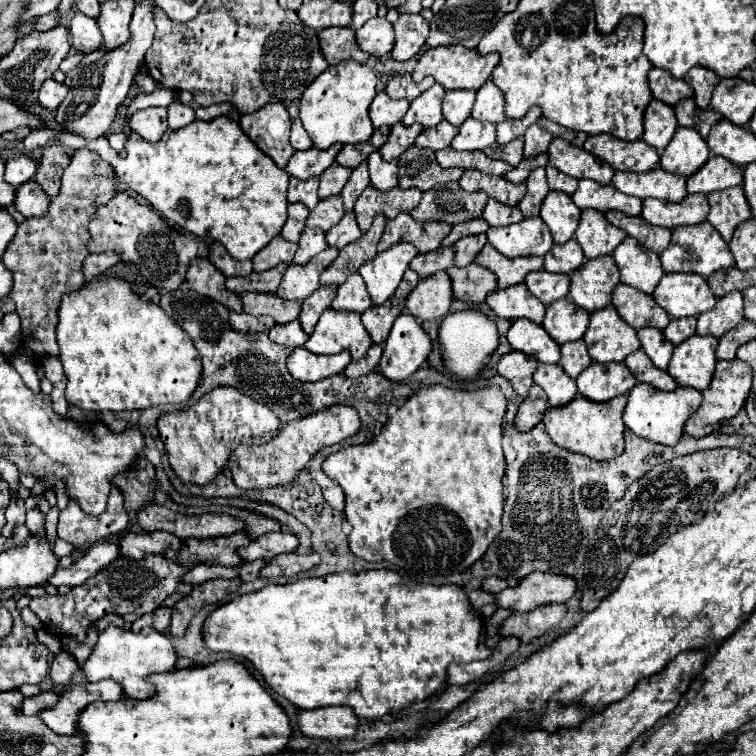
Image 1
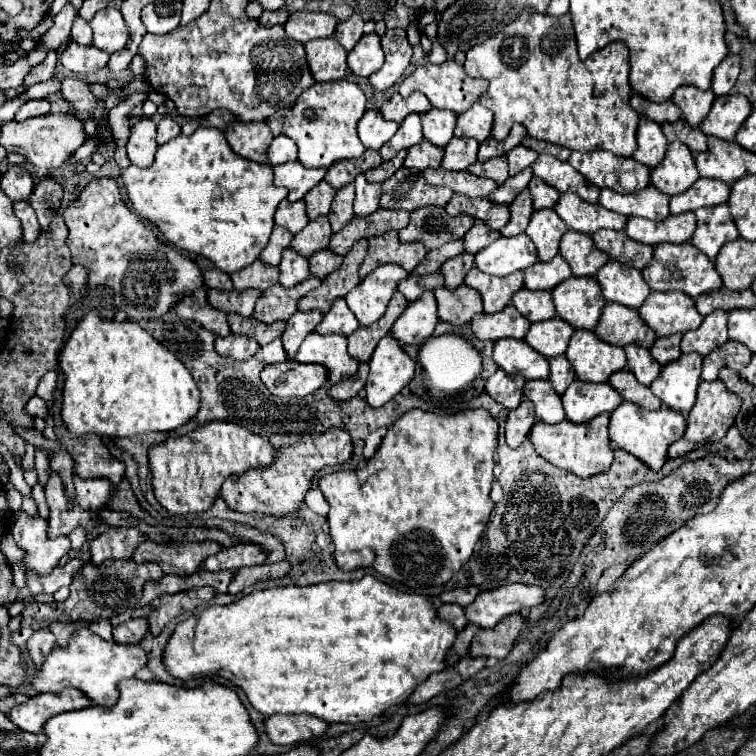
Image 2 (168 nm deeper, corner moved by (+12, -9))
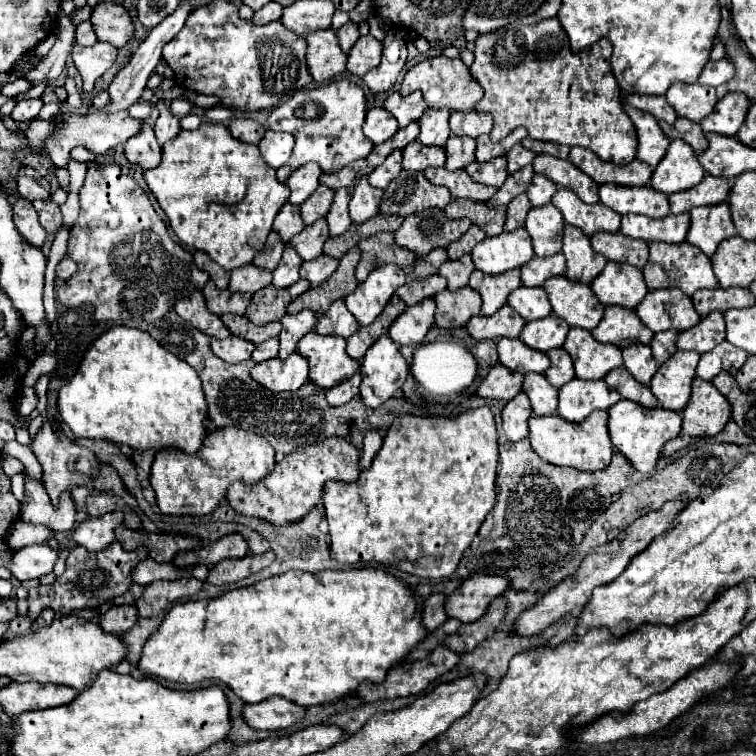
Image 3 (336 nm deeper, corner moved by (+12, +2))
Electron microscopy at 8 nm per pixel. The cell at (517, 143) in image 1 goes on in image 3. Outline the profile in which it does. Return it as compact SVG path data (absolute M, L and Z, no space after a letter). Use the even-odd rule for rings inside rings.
M496 157L492 161L488 161L486 165L480 165L478 161L474 161L474 163L470 163L466 167L466 173L478 183L498 189L508 177L508 173L506 173L506 157Z

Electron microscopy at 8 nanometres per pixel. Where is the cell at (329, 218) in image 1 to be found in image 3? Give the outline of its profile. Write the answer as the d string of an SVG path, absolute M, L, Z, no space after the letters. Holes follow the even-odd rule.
M324 219L308 225L302 233L292 237L290 245L296 249L296 253L302 257L302 261L312 261L322 255L324 241L328 239L328 225Z

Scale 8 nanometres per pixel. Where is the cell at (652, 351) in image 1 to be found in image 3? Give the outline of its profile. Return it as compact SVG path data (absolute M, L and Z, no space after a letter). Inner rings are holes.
M632 343L622 349L622 355L624 355L624 367L630 371L630 375L636 381L640 381L642 385L648 385L658 369L650 347L640 345L640 343Z

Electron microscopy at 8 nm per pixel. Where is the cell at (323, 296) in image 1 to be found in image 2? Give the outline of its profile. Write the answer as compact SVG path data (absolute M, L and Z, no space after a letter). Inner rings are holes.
M296 310L294 316L290 316L290 320L286 322L286 330L282 334L282 342L284 342L284 348L290 358L294 358L302 340L316 328L316 324L320 320L322 320L320 310L308 310L308 312Z

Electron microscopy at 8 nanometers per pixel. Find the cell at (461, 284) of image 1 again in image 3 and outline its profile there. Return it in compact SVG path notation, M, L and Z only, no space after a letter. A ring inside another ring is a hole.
M464 287L458 289L456 293L444 289L440 291L436 297L436 325L440 329L456 329L456 327L464 327L470 317L480 315L480 295L474 293L474 289Z

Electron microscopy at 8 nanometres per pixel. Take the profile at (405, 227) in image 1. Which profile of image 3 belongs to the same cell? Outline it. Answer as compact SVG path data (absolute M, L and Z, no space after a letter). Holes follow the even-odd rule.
M380 233L380 237L366 237L358 245L360 249L360 263L356 267L356 281L362 283L368 273L374 269L394 263L398 267L408 267L416 261L414 253L408 253L408 249L402 249L394 243L394 233Z

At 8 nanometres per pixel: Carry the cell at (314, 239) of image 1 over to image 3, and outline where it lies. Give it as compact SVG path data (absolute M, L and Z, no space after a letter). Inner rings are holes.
M286 245L284 255L282 255L282 261L280 261L280 265L276 267L276 271L274 271L272 287L276 287L276 289L286 289L286 287L294 285L294 283L300 279L300 273L298 273L298 271L300 271L300 265L302 265L302 261L300 261L298 253L296 253L290 245Z

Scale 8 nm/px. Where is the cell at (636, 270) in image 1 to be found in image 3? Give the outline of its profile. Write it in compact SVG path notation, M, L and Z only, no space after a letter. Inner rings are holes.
M608 261L590 287L604 307L620 305L626 309L636 309L648 293L640 269L632 269L632 265L616 265L612 261Z

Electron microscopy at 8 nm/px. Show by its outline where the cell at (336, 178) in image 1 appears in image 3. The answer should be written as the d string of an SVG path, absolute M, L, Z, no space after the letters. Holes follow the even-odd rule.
M320 185L312 193L312 197L308 197L308 201L300 207L300 215L302 215L304 225L312 225L314 221L326 217L326 213L330 211L332 199L334 199L332 189L324 189L324 185Z

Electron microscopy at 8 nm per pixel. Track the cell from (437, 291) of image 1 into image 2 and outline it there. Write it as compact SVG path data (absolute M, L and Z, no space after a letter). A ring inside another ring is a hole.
M424 290L422 296L410 302L404 314L392 326L392 336L400 344L424 344L438 324L438 308L432 290Z

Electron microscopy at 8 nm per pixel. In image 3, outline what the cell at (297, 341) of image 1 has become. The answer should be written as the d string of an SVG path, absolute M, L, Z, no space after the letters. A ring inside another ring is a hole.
M268 339L264 343L260 343L254 353L252 353L252 359L254 363L262 363L262 361L268 361L268 359L274 359L278 355L278 339Z

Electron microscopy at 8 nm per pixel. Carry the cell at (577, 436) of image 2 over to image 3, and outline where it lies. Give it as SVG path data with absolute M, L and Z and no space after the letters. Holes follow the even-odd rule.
M592 413L588 421L580 421L580 425L568 425L558 415L548 415L548 417L530 417L530 443L536 455L542 461L548 461L552 465L560 467L574 467L580 471L598 471L608 467L614 447L608 435L608 413Z

